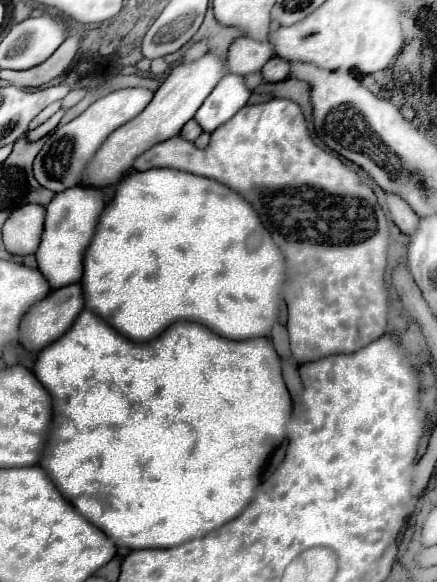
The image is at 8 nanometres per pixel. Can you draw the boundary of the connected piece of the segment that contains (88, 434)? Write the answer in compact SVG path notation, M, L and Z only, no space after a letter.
M85 309L73 323L73 327L55 343L47 345L33 367L35 377L43 383L43 387L53 397L53 425L49 433L49 441L45 447L45 455L41 459L41 467L49 473L51 481L57 485L57 489L63 493L63 497L79 509L87 521L91 521L95 527L99 527L103 533L107 533L109 539L115 541L117 547L129 547L129 549L149 549L149 547L177 547L185 541L205 537L207 533L223 527L225 523L239 517L245 507L251 503L255 489L261 483L261 469L267 461L267 457L283 443L287 435L287 421L291 419L291 397L287 391L287 385L283 381L281 369L275 371L259 371L259 373L227 373L227 381L217 377L217 383L213 381L197 381L183 389L183 385L165 385L163 383L163 333L151 341L135 343L127 337L121 337L117 329L111 329L97 313L91 313L91 309Z

